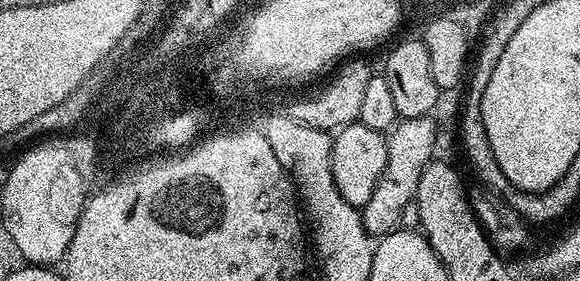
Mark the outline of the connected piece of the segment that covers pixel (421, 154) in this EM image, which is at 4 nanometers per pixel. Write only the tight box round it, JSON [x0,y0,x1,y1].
[361,117,438,237]

